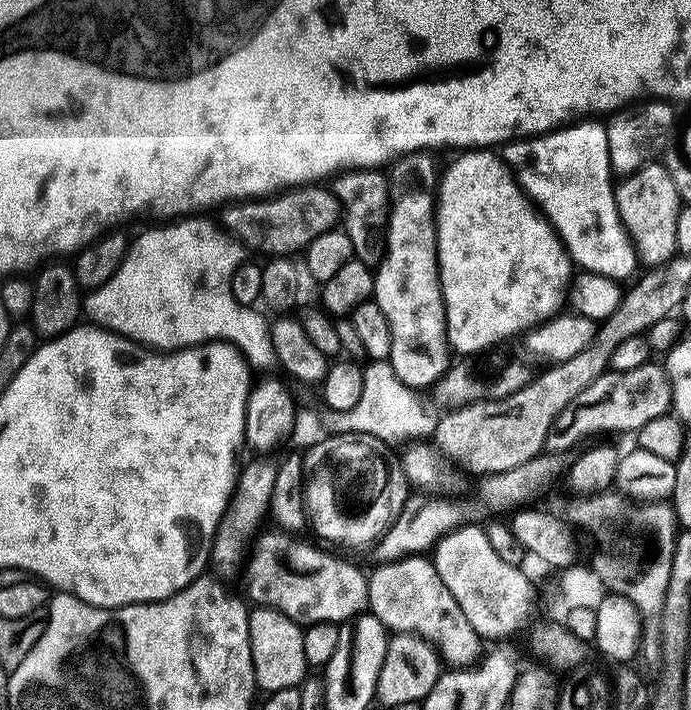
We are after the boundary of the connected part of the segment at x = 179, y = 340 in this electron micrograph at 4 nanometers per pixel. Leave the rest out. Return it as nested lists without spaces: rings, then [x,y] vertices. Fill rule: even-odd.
[[[176,218],[171,222],[160,222],[157,228],[146,229],[137,240],[135,237],[131,241],[128,253],[124,255],[122,266],[114,274],[114,278],[106,281],[101,288],[91,289],[83,297],[83,311],[86,313],[86,316],[92,319],[89,321],[93,325],[107,328],[109,332],[117,332],[120,336],[124,336],[128,340],[134,340],[137,344],[149,350],[179,350],[182,348],[194,348],[197,344],[223,342],[225,344],[231,344],[248,361],[253,369],[273,367],[276,364],[276,355],[274,354],[274,342],[272,341],[269,317],[266,318],[262,313],[256,312],[260,310],[257,310],[255,307],[237,302],[234,294],[230,290],[230,278],[234,278],[234,270],[238,270],[238,266],[245,263],[246,256],[244,255],[246,255],[246,249],[239,240],[229,236],[217,227],[215,223],[212,225],[210,221],[200,219],[204,218]]]

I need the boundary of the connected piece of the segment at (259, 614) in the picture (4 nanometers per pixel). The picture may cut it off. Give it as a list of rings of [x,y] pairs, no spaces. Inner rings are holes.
[[[256,606],[248,613],[248,629],[256,686],[261,693],[271,694],[280,689],[297,687],[309,675],[305,629],[297,621],[291,620],[277,608]]]

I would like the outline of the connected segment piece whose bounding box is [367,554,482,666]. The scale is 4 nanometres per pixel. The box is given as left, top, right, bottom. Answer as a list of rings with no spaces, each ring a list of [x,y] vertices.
[[[427,555],[401,556],[399,560],[386,560],[377,565],[373,572],[367,573],[368,608],[385,628],[393,633],[410,632],[431,641],[452,666],[471,666],[481,659],[482,637],[466,622],[462,606],[454,602],[454,594],[446,590],[446,582],[442,582],[435,563]]]

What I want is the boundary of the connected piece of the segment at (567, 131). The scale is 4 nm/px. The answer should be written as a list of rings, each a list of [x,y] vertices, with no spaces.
[[[584,118],[539,136],[517,138],[503,145],[502,159],[519,173],[519,183],[560,237],[573,265],[624,282],[636,268],[638,251],[616,205],[607,127],[592,120]]]

